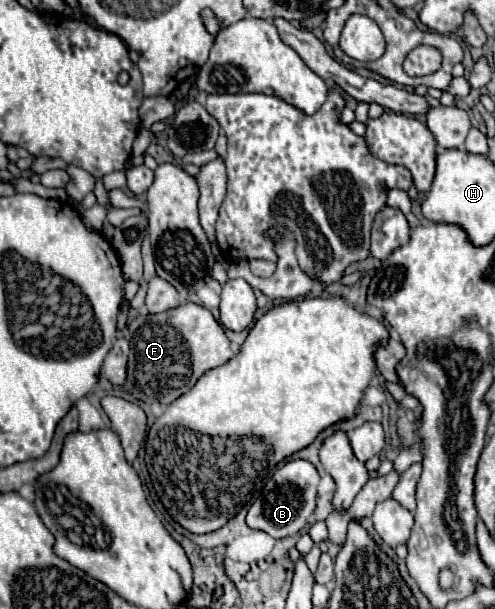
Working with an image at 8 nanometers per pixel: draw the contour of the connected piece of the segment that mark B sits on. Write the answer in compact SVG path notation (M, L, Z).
M289 460L279 470L275 470L271 482L263 488L263 494L251 504L247 512L247 526L253 530L263 530L273 538L285 538L297 534L309 524L309 516L315 510L319 474L315 466L307 460Z

